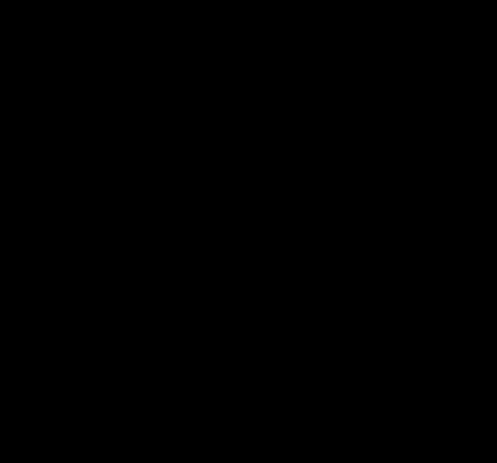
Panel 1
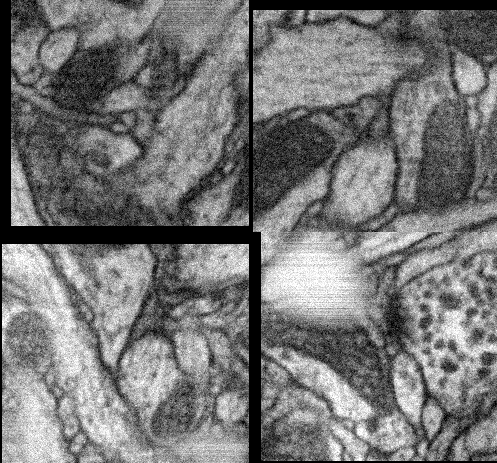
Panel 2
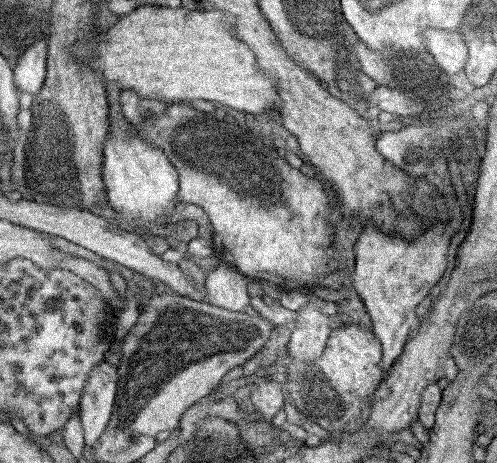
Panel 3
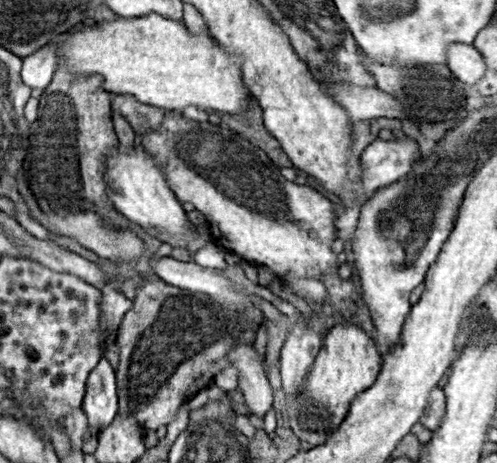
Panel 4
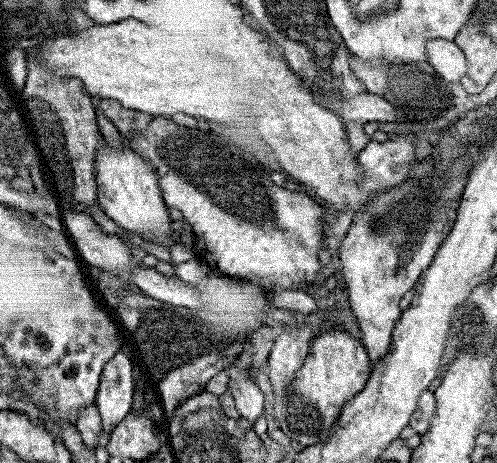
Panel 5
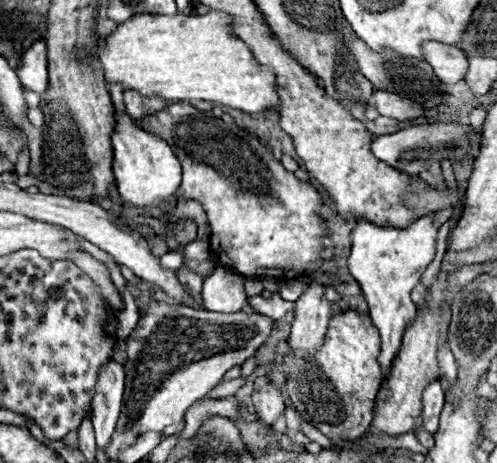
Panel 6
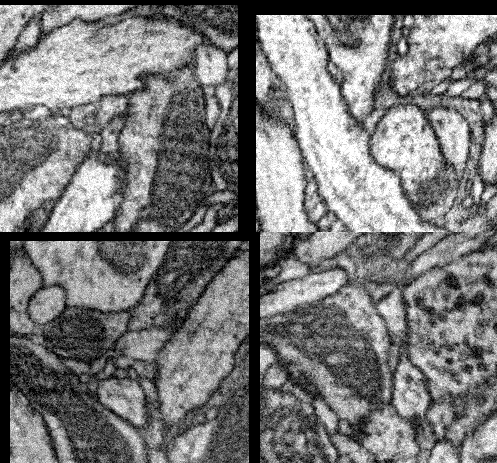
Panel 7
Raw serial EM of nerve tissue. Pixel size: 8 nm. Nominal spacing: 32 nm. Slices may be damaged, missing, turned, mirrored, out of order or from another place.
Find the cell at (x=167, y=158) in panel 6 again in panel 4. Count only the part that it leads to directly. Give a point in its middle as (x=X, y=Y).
(x=136, y=186)

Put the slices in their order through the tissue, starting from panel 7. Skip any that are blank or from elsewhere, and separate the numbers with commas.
7, 4, 5, 2, 3, 6

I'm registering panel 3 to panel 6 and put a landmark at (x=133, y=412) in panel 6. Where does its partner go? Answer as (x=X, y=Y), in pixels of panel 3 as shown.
(x=125, y=414)

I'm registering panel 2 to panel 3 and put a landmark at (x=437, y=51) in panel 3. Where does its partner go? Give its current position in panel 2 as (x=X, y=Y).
(x=71, y=48)

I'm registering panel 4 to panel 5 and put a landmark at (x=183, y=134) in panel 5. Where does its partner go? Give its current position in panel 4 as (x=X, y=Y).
(x=195, y=128)

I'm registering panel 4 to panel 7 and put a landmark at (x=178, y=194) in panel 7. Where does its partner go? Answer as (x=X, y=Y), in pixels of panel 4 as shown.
(x=54, y=187)

